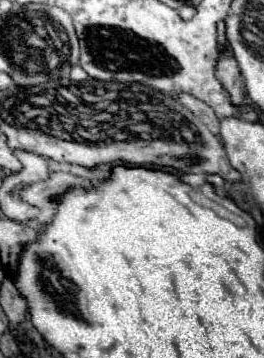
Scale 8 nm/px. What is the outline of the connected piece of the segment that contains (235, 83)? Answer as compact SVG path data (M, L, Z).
M220 55L220 61L216 65L216 77L222 83L222 87L230 93L232 105L240 107L244 105L244 87L242 87L242 75L238 71L238 63L234 63L234 57Z

